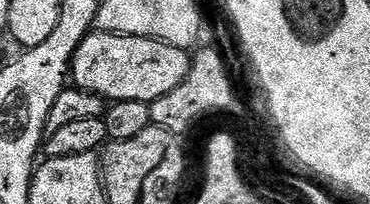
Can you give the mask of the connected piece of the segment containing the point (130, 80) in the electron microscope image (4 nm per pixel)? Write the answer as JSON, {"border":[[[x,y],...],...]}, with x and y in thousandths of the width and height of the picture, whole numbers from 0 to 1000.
{"border":[[[254,147],[203,240],[192,387],[216,446],[249,446],[286,495],[386,495],[405,510],[495,402],[514,304],[516,270],[503,235],[427,191]]]}

